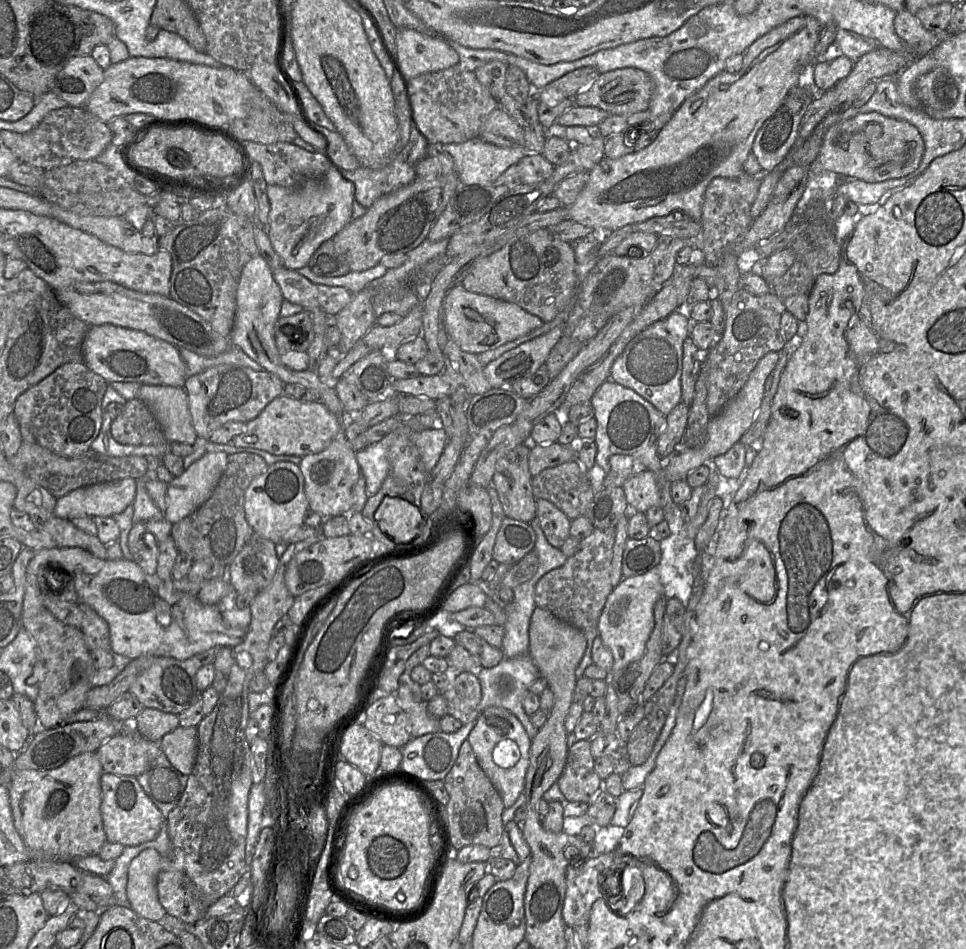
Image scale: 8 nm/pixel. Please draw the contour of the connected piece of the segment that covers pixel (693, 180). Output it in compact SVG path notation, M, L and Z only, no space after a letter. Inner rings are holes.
M801 15L757 39L744 52L743 66L739 72L729 73L724 70L689 96L673 112L671 119L650 145L617 159L604 156L589 172L589 179L576 201L568 207L569 219L593 227L596 231L607 232L674 211L682 211L693 220L701 222L707 186L716 177L733 178L745 173L744 163L752 152L758 131L790 91L798 86L802 71L814 65L814 48L822 27L816 18Z

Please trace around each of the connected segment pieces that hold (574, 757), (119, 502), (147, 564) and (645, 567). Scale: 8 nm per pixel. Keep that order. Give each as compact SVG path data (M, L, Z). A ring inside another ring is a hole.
M590 740L572 741L568 748L564 769L557 780L568 802L590 803L602 790L602 780L594 770Z
M124 478L88 485L57 498L54 514L63 519L112 517L133 503L137 481Z
M134 523L128 535L128 546L135 562L146 574L156 573L158 544L151 532L145 531L145 523Z
M651 529L651 535L647 536L644 539L641 540L634 540L634 539L628 539L625 544L625 548L622 555L622 575L624 578L629 578L633 576L639 576L647 571L651 570L652 568L656 567L661 559L661 548L660 543L652 536L652 529Z

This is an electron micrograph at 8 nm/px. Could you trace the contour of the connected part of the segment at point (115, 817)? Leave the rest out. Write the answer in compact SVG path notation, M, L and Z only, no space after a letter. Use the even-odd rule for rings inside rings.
M103 773L100 784L101 815L107 842L130 847L152 841L158 836L164 821L163 815L147 796L136 777Z

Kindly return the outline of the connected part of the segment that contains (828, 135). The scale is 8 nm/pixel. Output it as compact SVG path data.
M868 112L830 126L823 136L815 161L818 161L823 169L838 173L840 177L877 183L914 172L924 151L924 140L915 126L879 112Z

